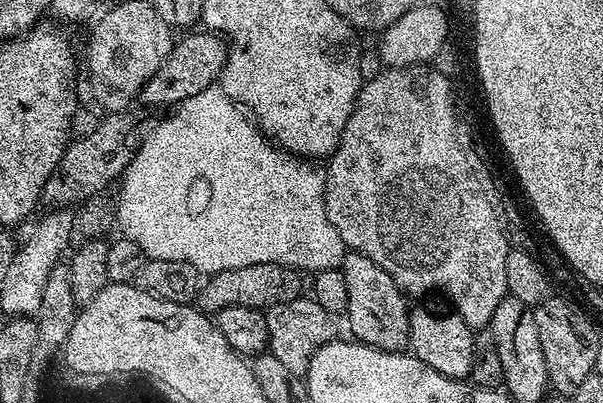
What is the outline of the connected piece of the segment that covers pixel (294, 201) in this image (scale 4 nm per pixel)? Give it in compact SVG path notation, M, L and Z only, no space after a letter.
M212 87L193 99L185 99L180 105L174 106L172 117L167 117L151 134L140 140L136 150L131 154L131 162L121 178L117 192L117 229L122 236L128 237L137 247L141 247L144 258L147 259L177 259L189 263L200 275L214 275L221 271L229 271L237 267L253 267L257 263L273 263L274 265L289 265L296 271L308 269L311 275L326 269L338 269L342 266L344 257L349 250L344 245L341 235L337 235L337 227L329 223L325 211L325 173L318 164L284 152L264 137L262 129L240 106L236 105L222 88Z

